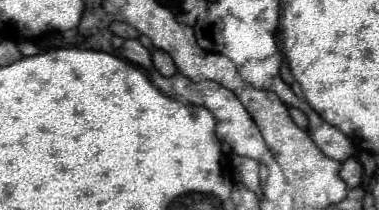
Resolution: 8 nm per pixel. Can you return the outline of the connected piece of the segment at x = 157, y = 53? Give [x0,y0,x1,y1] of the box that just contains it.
[151,50,175,76]

